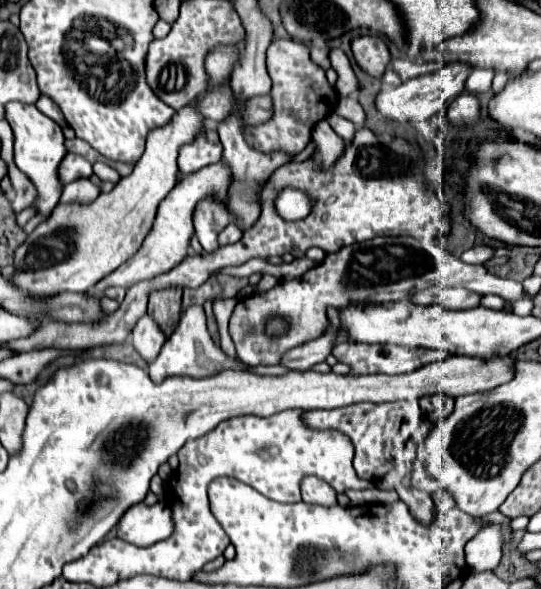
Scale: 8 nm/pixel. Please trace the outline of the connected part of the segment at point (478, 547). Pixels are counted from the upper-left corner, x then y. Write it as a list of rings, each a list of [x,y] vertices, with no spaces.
[[[489,526],[481,530],[473,540],[465,546],[467,564],[473,570],[495,570],[501,560],[501,528]]]

